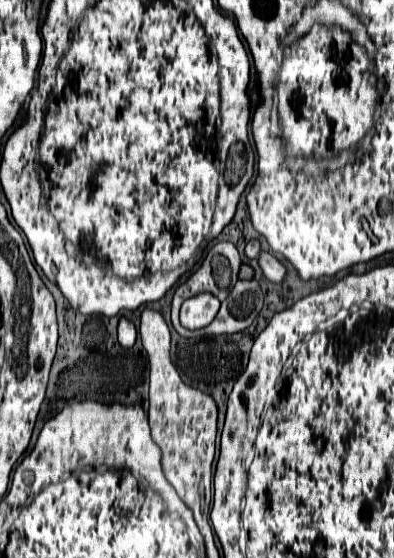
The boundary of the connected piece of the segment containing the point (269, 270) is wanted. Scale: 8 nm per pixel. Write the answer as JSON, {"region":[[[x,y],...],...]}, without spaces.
{"region":[[[260,252],[260,268],[264,272],[264,276],[270,280],[270,282],[284,282],[286,278],[286,266],[274,256],[274,254],[268,254],[268,252]]]}

